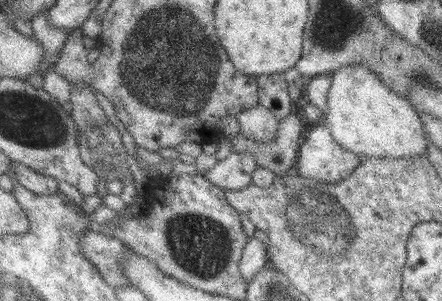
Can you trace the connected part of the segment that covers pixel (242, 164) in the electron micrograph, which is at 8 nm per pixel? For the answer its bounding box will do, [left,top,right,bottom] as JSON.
[212,152,259,192]

